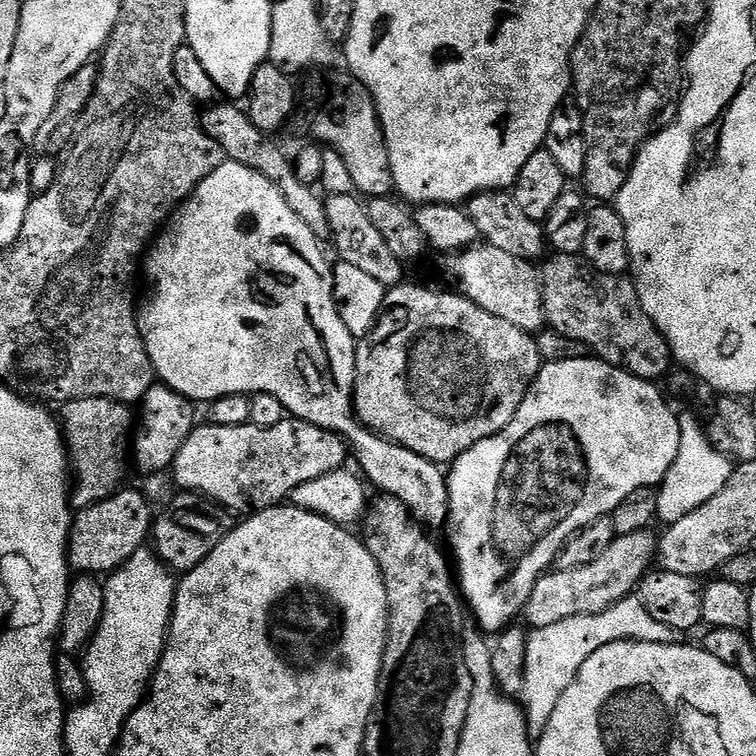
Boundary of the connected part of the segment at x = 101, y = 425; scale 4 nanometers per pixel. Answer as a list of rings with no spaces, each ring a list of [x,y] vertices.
[[[78,398],[67,400],[59,411],[64,447],[68,449],[71,507],[79,510],[94,506],[121,491],[125,483],[124,463],[127,460],[129,463],[130,460],[130,433],[134,428],[133,409],[110,398]]]

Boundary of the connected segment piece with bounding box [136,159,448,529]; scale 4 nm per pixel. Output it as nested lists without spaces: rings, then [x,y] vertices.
[[[225,159],[223,164],[218,165],[192,191],[191,196],[180,205],[178,214],[169,219],[159,235],[155,237],[154,243],[147,249],[146,264],[148,260],[148,280],[152,283],[152,293],[149,294],[145,304],[143,301],[139,305],[136,321],[144,339],[146,354],[152,363],[153,373],[158,377],[159,383],[165,384],[167,388],[173,388],[179,396],[185,396],[193,402],[199,402],[199,400],[215,402],[225,398],[240,398],[236,396],[242,395],[243,392],[265,392],[266,395],[273,396],[288,411],[285,413],[291,414],[295,419],[305,420],[307,424],[324,428],[327,432],[337,432],[339,436],[344,437],[354,460],[356,456],[357,462],[360,463],[359,471],[363,479],[367,483],[369,480],[377,488],[377,493],[394,496],[401,500],[413,518],[429,529],[443,529],[448,522],[448,477],[445,469],[433,460],[422,458],[422,454],[414,454],[414,450],[406,450],[400,444],[393,444],[391,440],[377,436],[371,428],[365,428],[354,415],[358,340],[350,334],[350,330],[346,330],[346,322],[342,322],[336,309],[336,300],[333,298],[335,269],[331,263],[328,264],[315,246],[318,247],[317,238],[310,232],[309,226],[298,218],[298,214],[291,208],[287,198],[279,192],[278,186],[252,168],[236,160]]]

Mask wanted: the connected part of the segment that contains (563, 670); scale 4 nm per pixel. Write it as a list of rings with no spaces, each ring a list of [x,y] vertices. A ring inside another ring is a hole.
[[[635,595],[627,596],[622,602],[598,614],[562,618],[562,622],[554,622],[554,626],[542,626],[529,635],[524,685],[518,695],[524,717],[528,720],[529,736],[539,738],[544,733],[550,722],[550,714],[554,714],[554,706],[558,706],[558,698],[562,698],[570,682],[574,682],[586,658],[602,650],[602,646],[619,640],[680,646],[683,645],[682,642],[686,640],[686,636],[685,633],[674,630],[670,626],[662,626],[662,622],[657,622],[650,614],[650,610],[646,610],[646,606],[642,606],[642,602]]]

